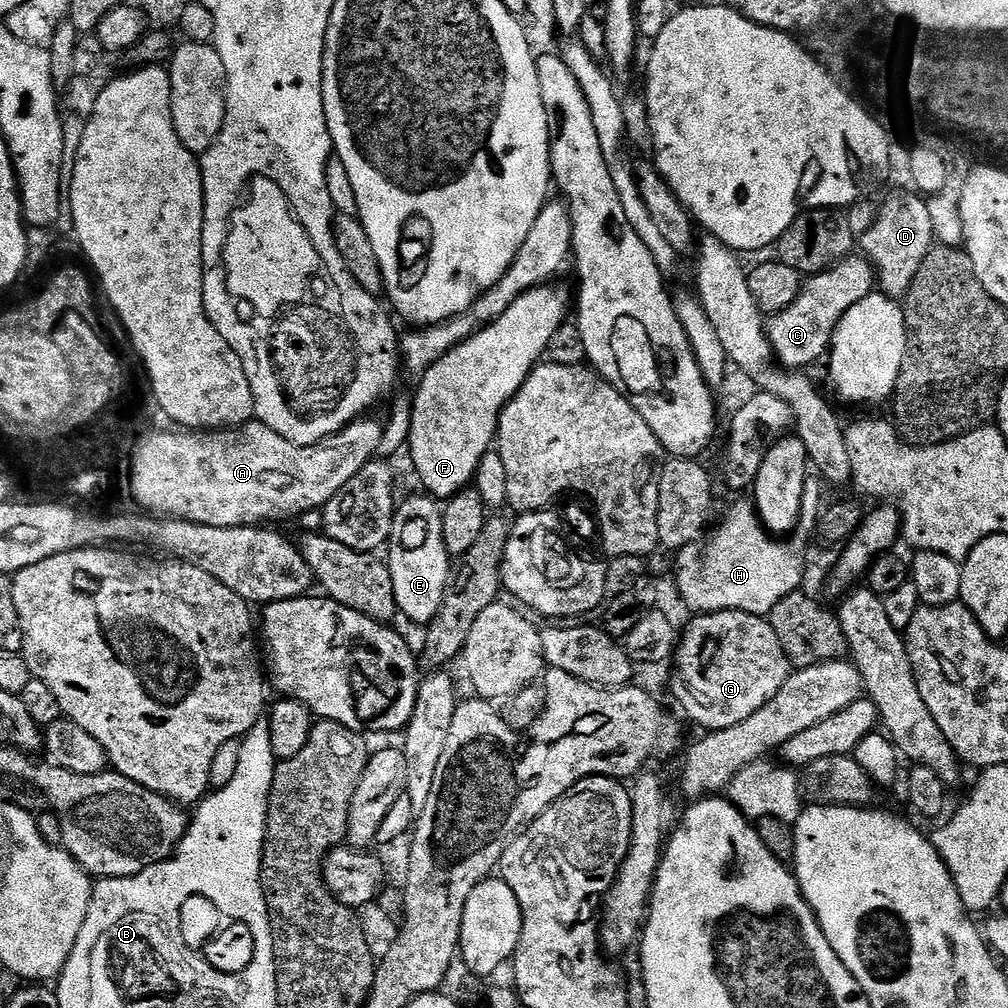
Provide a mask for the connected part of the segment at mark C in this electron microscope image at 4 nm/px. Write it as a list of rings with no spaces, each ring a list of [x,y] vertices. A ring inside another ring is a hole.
[[[863,254],[847,256],[838,261],[833,268],[827,268],[817,276],[803,281],[798,298],[786,310],[775,313],[767,321],[768,341],[772,343],[773,353],[783,367],[789,370],[808,370],[815,360],[829,355],[832,335],[840,319],[862,298],[873,295],[872,288],[878,284],[875,268]]]

